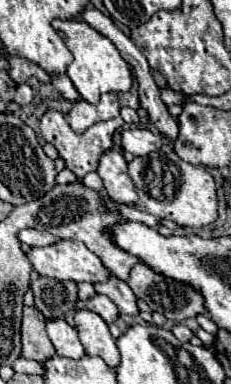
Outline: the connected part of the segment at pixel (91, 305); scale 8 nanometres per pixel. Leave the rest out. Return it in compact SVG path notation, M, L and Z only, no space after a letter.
M95 294L87 300L77 300L75 308L85 308L85 310L93 310L97 312L107 324L111 324L117 316L119 316L119 310L117 306L107 298L107 296L101 296L101 294Z

